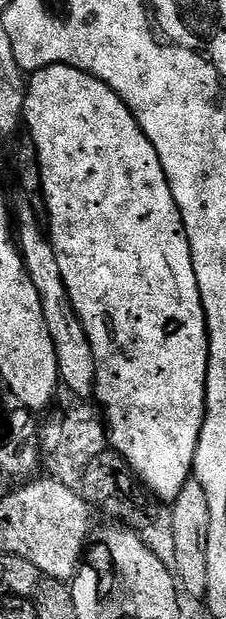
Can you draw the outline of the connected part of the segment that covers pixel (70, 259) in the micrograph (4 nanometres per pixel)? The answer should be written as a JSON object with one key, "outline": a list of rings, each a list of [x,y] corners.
{"outline":[[[52,65],[40,69],[28,78],[25,90],[24,124],[29,125],[32,144],[36,145],[41,160],[41,178],[43,179],[43,196],[46,203],[47,236],[52,242],[55,256],[59,261],[63,281],[70,293],[70,299],[89,336],[91,349],[97,364],[97,387],[95,397],[103,406],[103,420],[107,426],[107,441],[112,452],[118,453],[132,467],[138,480],[158,502],[172,503],[188,481],[193,477],[195,453],[199,447],[199,435],[203,431],[205,419],[205,400],[207,399],[207,371],[209,370],[209,332],[207,319],[203,311],[203,299],[199,291],[199,279],[195,279],[195,263],[191,255],[191,243],[185,234],[185,224],[181,218],[179,207],[175,203],[175,195],[171,195],[171,187],[167,175],[163,171],[163,163],[159,163],[159,155],[143,135],[139,123],[131,115],[131,111],[98,77],[79,71],[70,65]]]}

